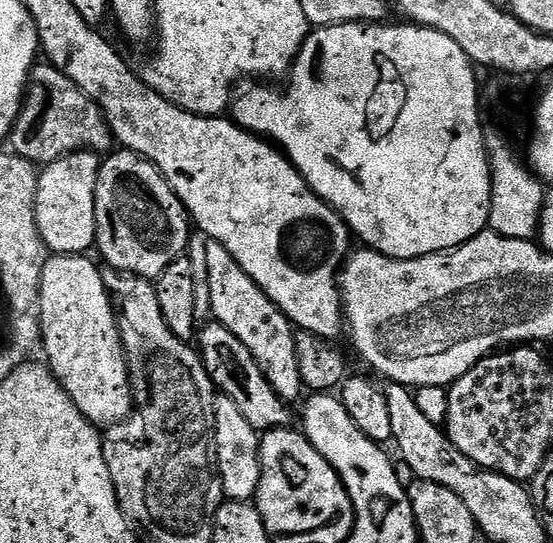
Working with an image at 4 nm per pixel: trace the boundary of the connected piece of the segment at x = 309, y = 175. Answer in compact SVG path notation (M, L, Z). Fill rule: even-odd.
M345 23L344 25L325 25L308 32L305 43L300 47L286 78L287 90L278 93L270 89L267 83L247 83L234 94L229 106L230 116L235 124L250 129L252 133L262 135L278 145L288 159L295 165L295 170L307 181L309 188L332 205L343 217L348 229L364 246L377 253L383 253L394 261L408 261L425 255L440 253L446 249L455 249L473 239L488 228L489 207L491 206L491 163L487 160L485 143L482 139L481 123L478 122L478 101L480 82L475 82L476 66L449 39L436 29L426 29L414 23Z

